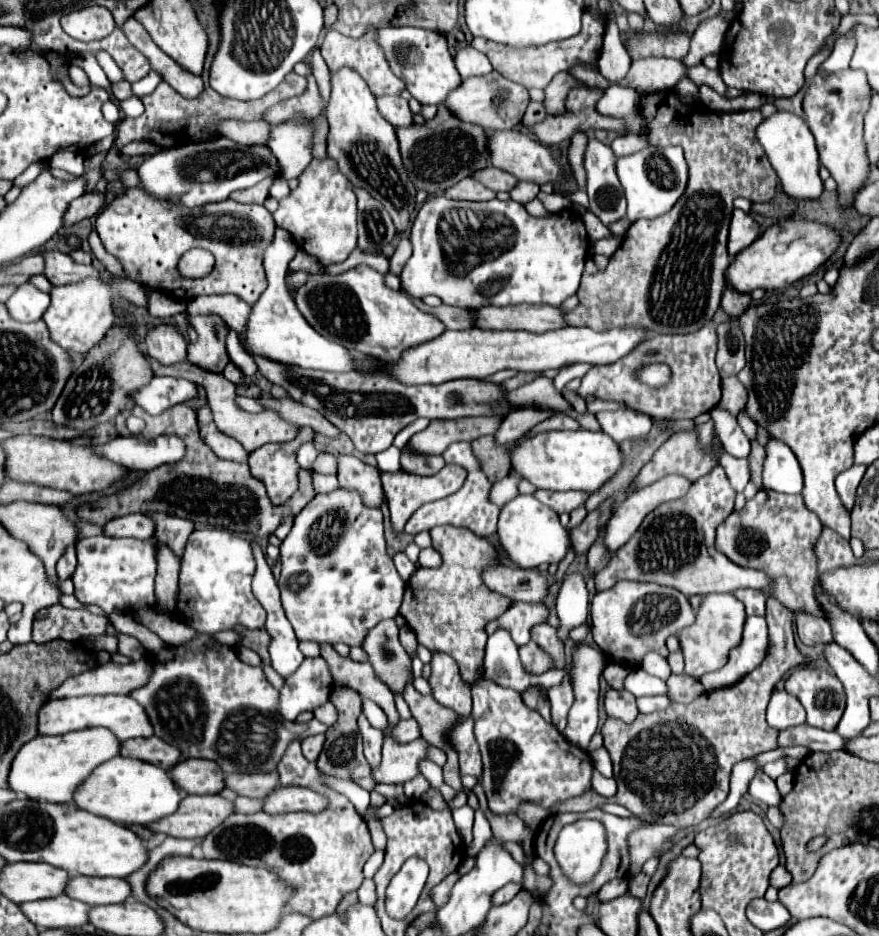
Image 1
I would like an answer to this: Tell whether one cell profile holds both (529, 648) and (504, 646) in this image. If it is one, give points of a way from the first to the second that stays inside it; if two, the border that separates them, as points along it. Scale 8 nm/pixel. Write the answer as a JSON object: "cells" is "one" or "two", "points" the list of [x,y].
{"cells":"two","points":[[519,648],[519,656],[523,668],[528,673],[533,673],[534,675],[541,675],[554,668]]}

